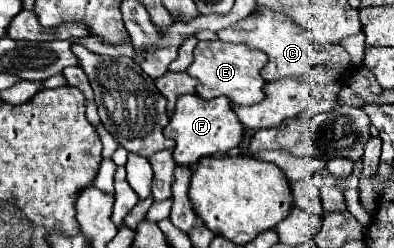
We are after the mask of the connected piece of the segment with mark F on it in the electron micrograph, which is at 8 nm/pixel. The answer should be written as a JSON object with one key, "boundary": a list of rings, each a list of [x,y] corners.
{"boundary":[[[192,94],[192,96],[180,96],[176,100],[176,108],[168,126],[164,128],[164,136],[176,142],[176,148],[172,154],[174,162],[180,166],[192,166],[202,156],[220,156],[236,148],[242,140],[242,130],[244,126],[234,114],[232,104],[226,102],[226,98],[202,100],[200,96]]]}

